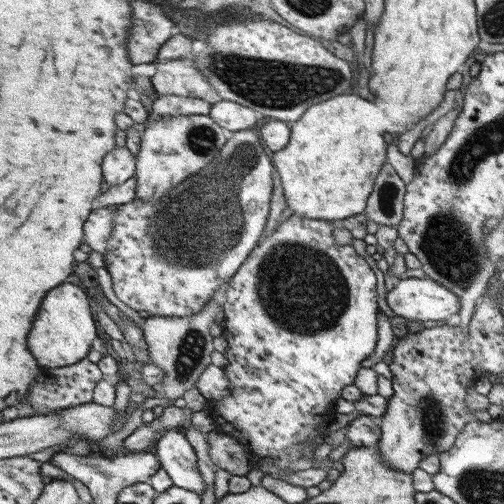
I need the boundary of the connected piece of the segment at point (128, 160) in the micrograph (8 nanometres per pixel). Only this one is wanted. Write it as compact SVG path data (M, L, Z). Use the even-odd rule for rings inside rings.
M118 146L104 161L105 180L111 187L132 181L137 171L138 158L126 146Z

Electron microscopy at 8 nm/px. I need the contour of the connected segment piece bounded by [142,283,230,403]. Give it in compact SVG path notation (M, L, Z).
M230 283L226 284L198 314L187 317L149 316L142 324L152 346L151 362L167 372L166 380L157 388L160 398L174 401L186 397L189 390L196 389L208 366L214 362L216 337L212 334L212 324L217 324L216 317L225 304L228 304Z

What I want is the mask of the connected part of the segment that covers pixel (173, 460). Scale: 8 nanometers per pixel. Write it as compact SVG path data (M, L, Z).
M167 430L158 442L157 454L176 485L199 492L202 496L206 494L208 485L199 463L199 454L186 431Z

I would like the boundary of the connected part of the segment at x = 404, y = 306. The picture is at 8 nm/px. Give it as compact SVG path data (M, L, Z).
M427 277L396 280L386 300L395 316L406 320L446 320L460 310L460 296Z

